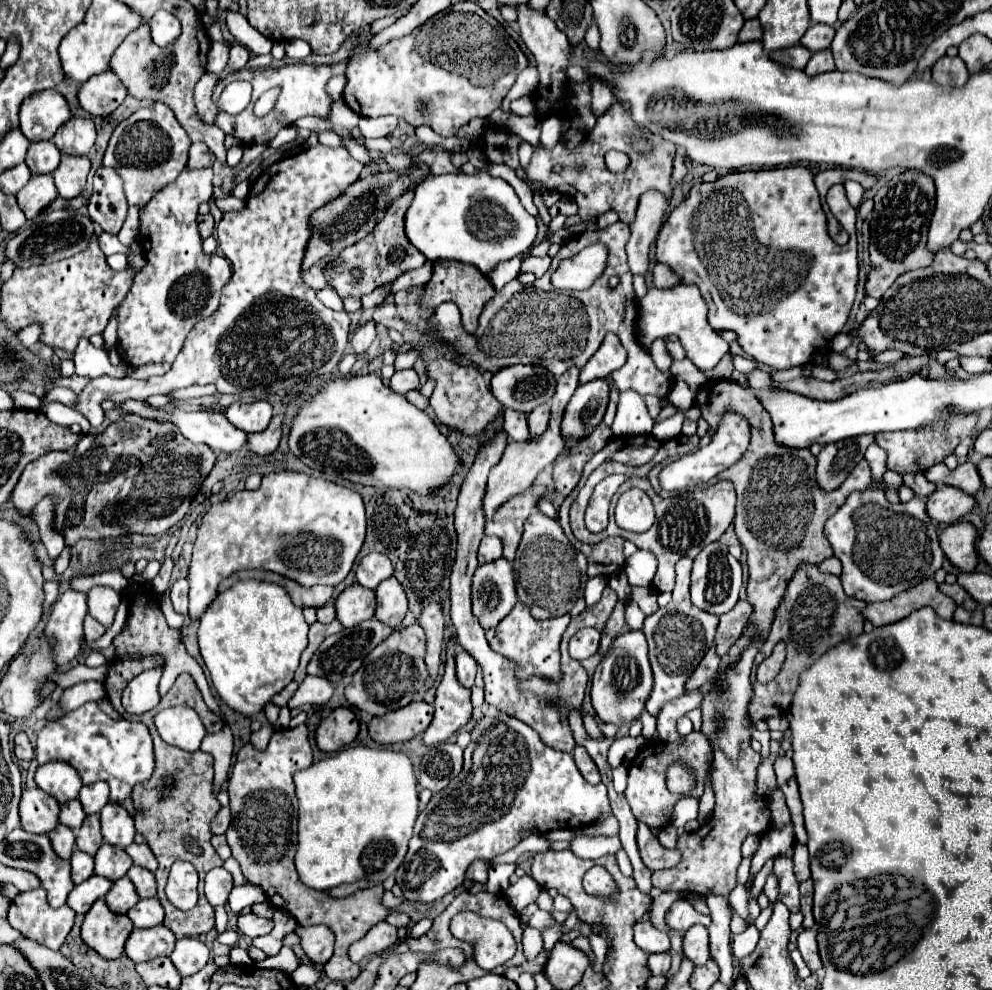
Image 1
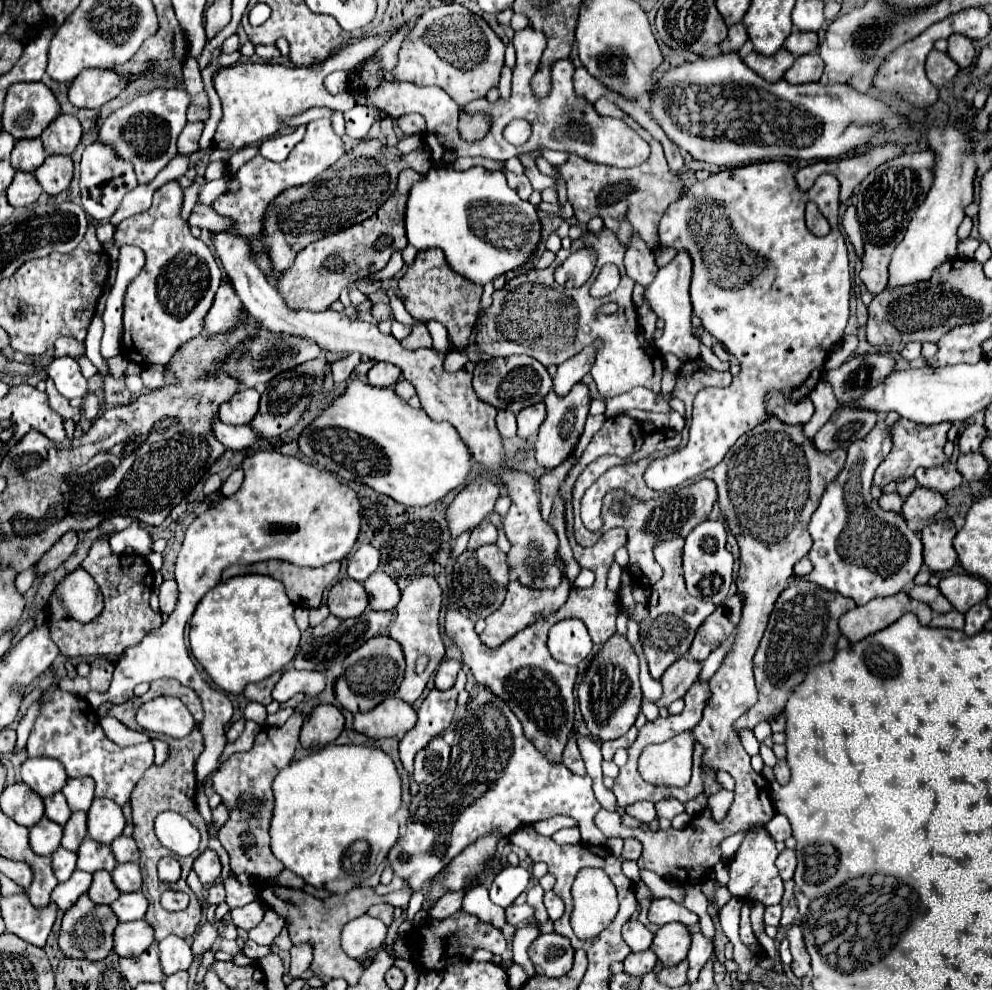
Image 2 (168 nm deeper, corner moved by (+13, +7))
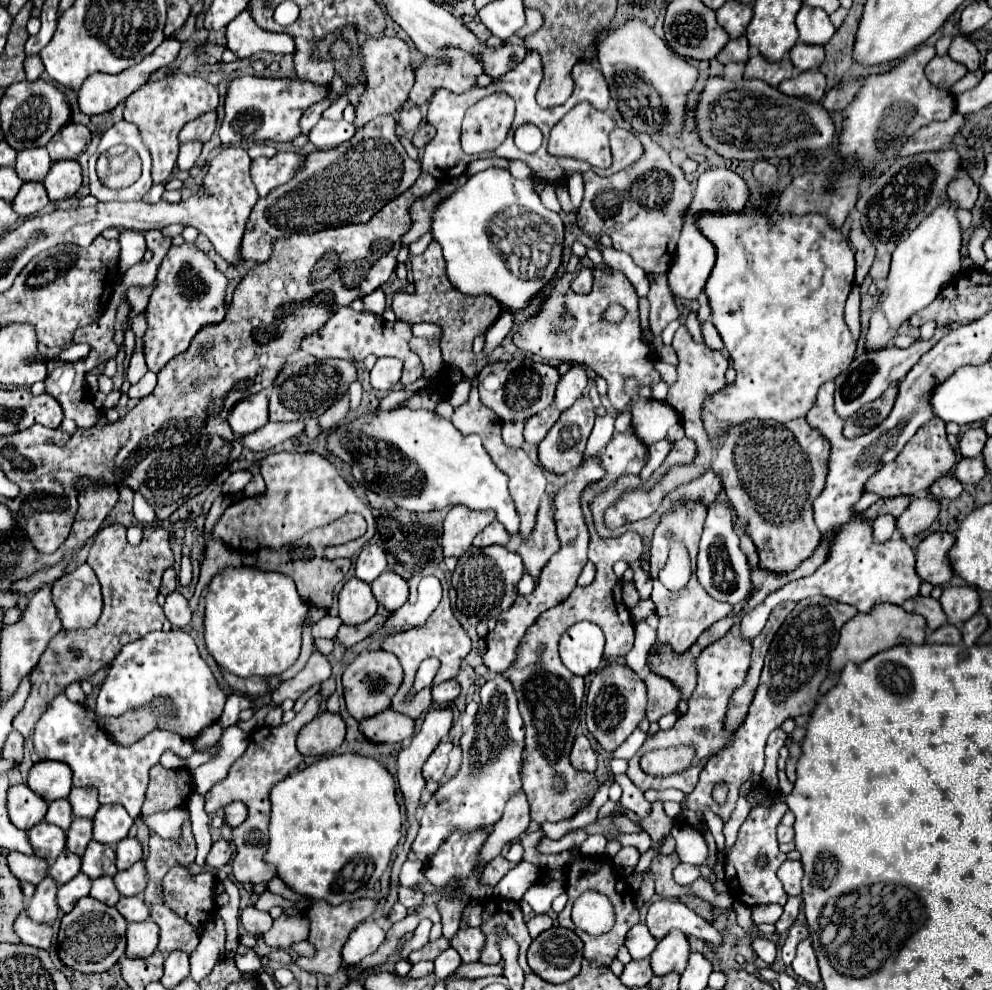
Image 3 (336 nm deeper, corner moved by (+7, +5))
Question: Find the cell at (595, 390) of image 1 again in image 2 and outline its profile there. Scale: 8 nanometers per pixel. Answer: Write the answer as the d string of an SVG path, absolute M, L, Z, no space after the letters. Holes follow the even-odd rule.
M575 384L573 390L559 398L557 394L547 394L545 398L545 406L547 406L547 422L543 422L543 426L539 428L539 434L537 434L537 440L535 440L535 460L539 466L551 470L555 466L559 466L563 460L567 460L571 456L571 452L575 450L577 442L579 442L579 436L583 432L583 426L585 426L585 418L589 414L589 402L591 402L591 396L589 396L589 388L585 384Z

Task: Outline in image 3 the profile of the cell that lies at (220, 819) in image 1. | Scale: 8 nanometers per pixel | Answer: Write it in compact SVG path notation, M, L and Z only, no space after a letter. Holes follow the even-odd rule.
M233 802L233 804L225 806L223 810L225 810L225 822L227 822L231 828L239 826L239 824L247 818L247 806L241 804L241 802Z

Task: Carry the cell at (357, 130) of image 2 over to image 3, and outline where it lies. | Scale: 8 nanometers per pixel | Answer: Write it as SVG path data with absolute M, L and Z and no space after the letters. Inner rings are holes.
M319 120L313 130L309 132L309 140L321 150L329 146L337 146L345 140L349 140L355 132L353 124L347 124L345 120L341 122L329 122L329 120Z

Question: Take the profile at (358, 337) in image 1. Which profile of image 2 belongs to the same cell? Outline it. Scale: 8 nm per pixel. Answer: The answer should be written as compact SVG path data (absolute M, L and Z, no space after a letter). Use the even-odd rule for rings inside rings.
M349 354L347 358L343 360L337 360L331 364L331 374L333 374L333 382L335 384L341 384L345 382L349 376L351 376L351 370L359 364L359 354Z

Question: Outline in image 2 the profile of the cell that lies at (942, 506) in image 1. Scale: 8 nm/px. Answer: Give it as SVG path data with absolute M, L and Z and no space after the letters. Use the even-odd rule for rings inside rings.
M915 488L913 494L909 498L905 498L905 502L901 506L901 514L907 520L913 520L913 518L929 520L943 508L945 508L945 498L939 492Z

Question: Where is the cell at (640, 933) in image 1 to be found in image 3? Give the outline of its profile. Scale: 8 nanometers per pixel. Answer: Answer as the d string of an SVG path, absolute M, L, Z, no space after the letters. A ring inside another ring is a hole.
M635 924L629 932L627 932L627 940L625 946L629 950L629 954L633 956L633 960L641 960L641 958L649 958L649 954L655 950L657 940L651 936L651 932L647 930L645 924Z

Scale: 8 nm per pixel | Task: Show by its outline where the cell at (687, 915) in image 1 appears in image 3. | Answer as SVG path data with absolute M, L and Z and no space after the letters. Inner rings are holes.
M663 898L653 902L647 912L647 928L657 940L661 940L669 930L677 928L687 936L703 938L715 946L723 944L723 938L717 929L679 900Z

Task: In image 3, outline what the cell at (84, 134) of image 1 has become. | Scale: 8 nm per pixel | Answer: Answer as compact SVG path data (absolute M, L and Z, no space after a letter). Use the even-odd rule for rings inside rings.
M69 122L65 124L65 128L61 128L61 132L57 132L57 136L53 136L53 140L49 140L47 152L51 160L77 160L89 146L89 140L91 132L87 126Z

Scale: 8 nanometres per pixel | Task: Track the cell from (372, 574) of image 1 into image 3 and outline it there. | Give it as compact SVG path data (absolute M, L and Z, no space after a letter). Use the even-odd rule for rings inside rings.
M367 544L357 558L357 578L371 584L379 574L385 572L385 568L387 568L385 552L375 544Z

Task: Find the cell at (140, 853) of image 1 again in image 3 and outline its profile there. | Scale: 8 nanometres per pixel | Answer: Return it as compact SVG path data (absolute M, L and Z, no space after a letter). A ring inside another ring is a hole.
M123 838L117 844L117 870L127 870L143 858L143 848L137 838Z

